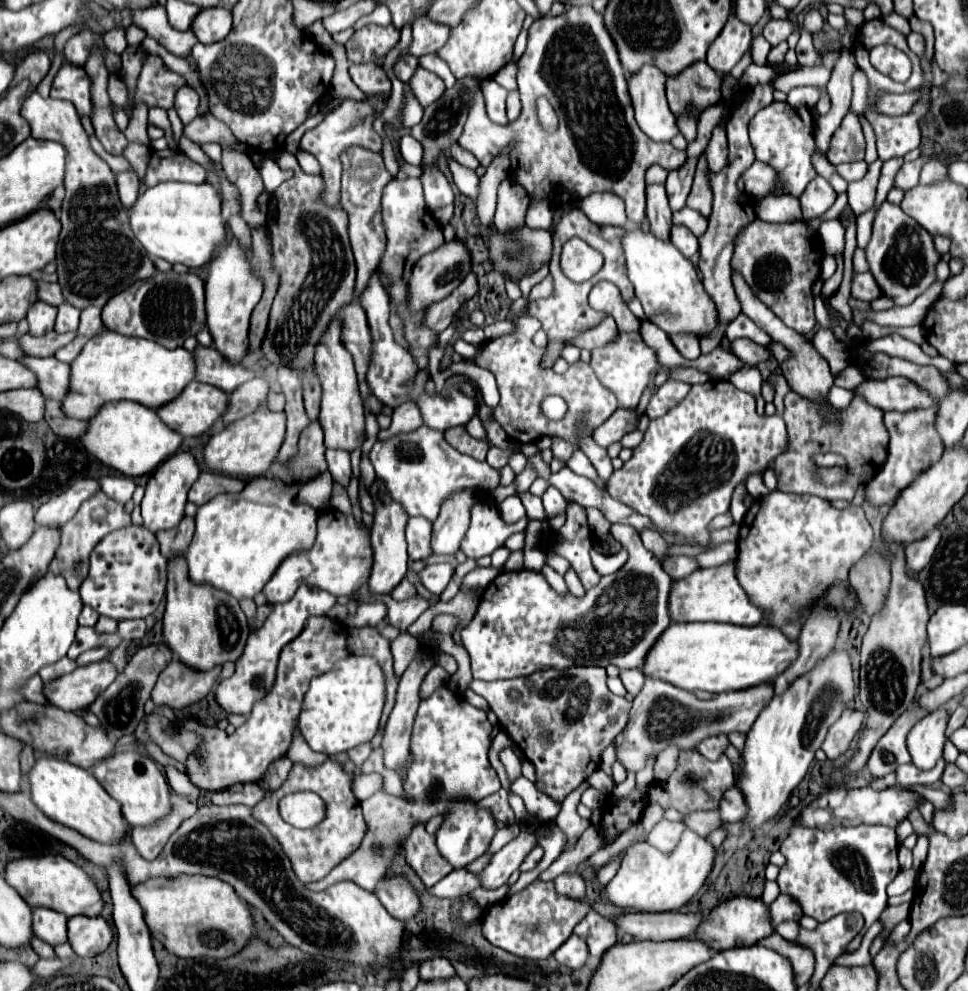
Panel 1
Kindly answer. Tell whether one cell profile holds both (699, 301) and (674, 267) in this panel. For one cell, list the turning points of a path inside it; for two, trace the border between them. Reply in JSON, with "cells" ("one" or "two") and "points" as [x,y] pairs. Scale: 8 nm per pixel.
{"cells":"one","points":[[689,287]]}

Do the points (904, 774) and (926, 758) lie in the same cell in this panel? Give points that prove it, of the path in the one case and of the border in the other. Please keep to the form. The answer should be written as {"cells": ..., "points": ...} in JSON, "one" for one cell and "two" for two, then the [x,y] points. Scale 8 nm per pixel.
{"cells":"two","points":[[912,763],[915,764],[915,766],[919,768],[919,770],[927,771],[935,768],[937,762],[940,759],[943,759]]}

